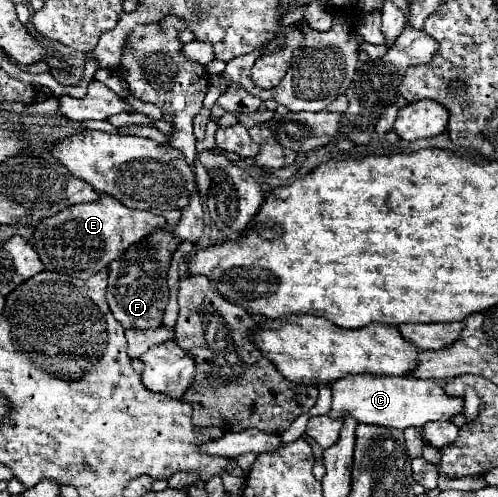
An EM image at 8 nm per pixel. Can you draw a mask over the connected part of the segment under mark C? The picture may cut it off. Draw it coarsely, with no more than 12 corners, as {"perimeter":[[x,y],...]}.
{"perimeter":[[344,377],[330,417],[424,427],[464,411],[432,379]]}

